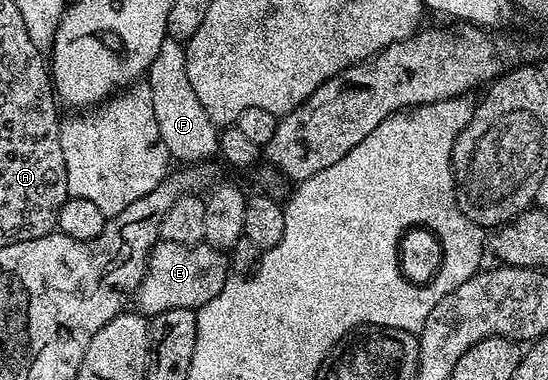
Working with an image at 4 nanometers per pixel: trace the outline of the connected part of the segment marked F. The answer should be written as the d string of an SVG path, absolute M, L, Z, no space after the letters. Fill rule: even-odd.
M170 38L163 40L161 50L147 68L145 82L150 86L153 112L165 142L168 155L181 164L201 164L218 153L218 127L193 93L187 72L187 57L184 45Z

